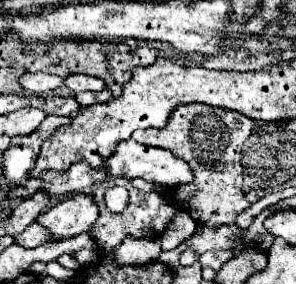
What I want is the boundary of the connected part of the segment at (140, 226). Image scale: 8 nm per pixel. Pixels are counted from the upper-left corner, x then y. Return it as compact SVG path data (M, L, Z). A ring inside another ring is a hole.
M110 177L110 179L102 181L102 183L104 183L104 185L94 193L94 201L96 201L98 207L100 207L100 217L98 217L98 221L94 223L94 227L90 229L90 233L92 233L92 237L98 241L98 245L100 245L102 249L106 249L106 251L112 251L114 247L118 247L118 245L124 241L126 235L134 235L134 237L137 238L152 238L160 235L160 233L166 229L166 225L170 223L170 219L178 213L178 209L168 201L168 197L162 197L160 193L142 193L142 191L134 189L128 179ZM114 185L124 185L124 187L128 189L128 193L130 193L130 203L128 203L128 207L126 207L122 213L112 213L112 211L106 207L106 203L104 203L104 193L106 193L106 189L110 189L110 187L114 187Z

